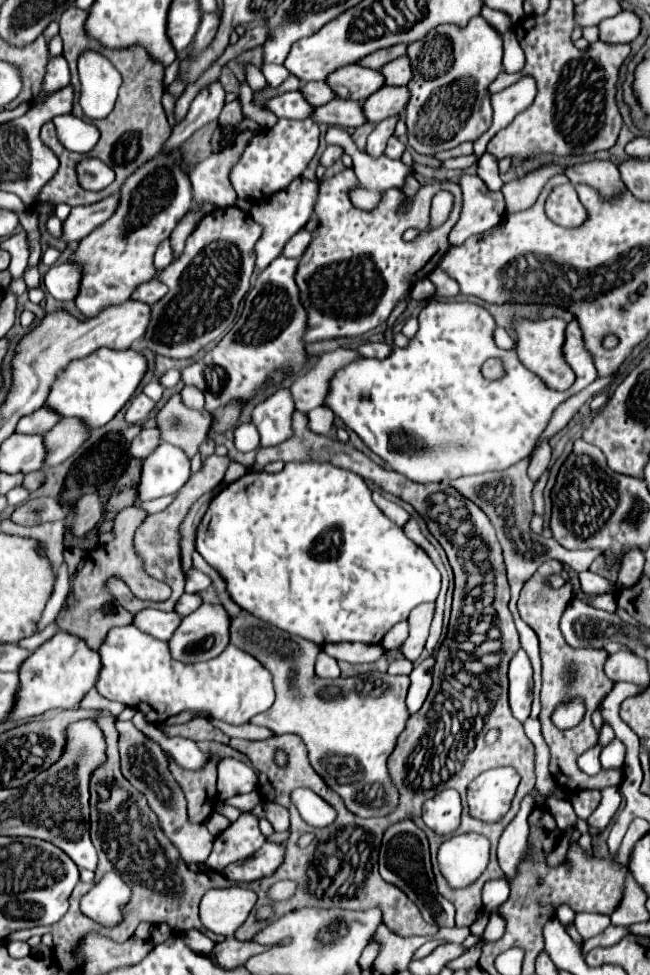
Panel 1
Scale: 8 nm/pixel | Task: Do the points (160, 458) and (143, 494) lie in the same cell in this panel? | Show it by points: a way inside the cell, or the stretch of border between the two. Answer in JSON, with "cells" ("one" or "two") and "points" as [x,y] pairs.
{"cells":"one","points":[[149,476]]}

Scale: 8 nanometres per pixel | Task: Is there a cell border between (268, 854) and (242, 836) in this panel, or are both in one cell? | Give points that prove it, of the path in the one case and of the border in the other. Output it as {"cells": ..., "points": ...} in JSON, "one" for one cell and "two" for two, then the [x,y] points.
{"cells":"two","points":[[222,873],[227,865],[247,860],[247,857],[254,856],[267,842]]}

